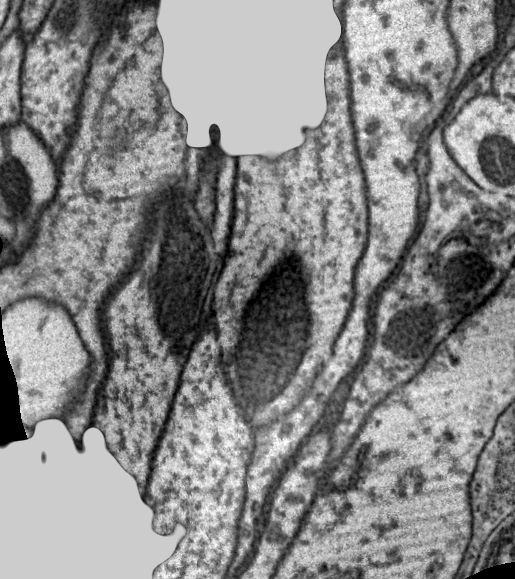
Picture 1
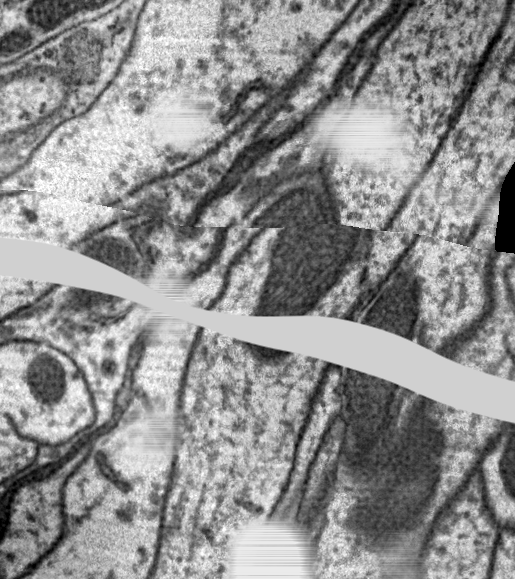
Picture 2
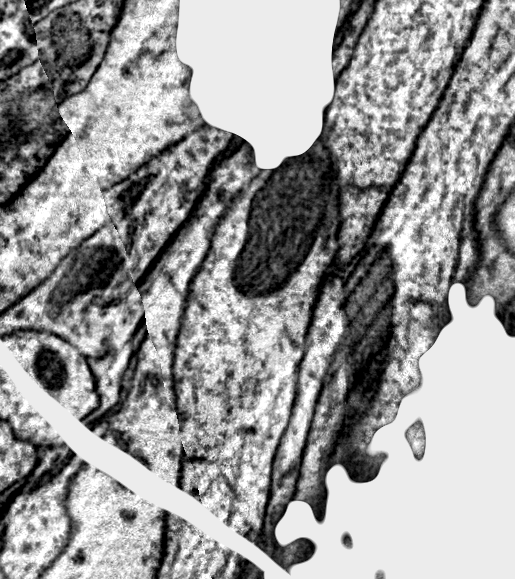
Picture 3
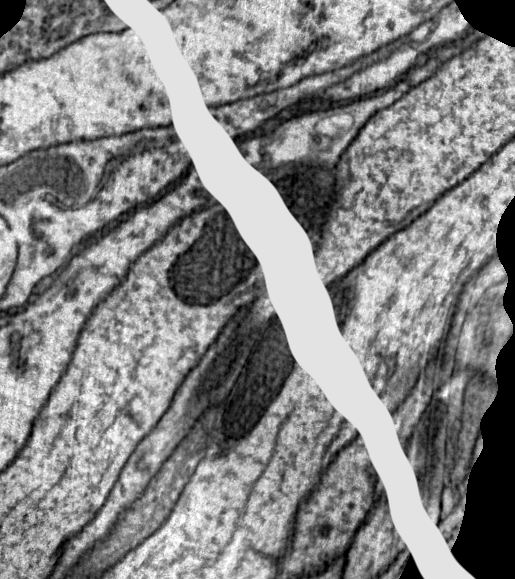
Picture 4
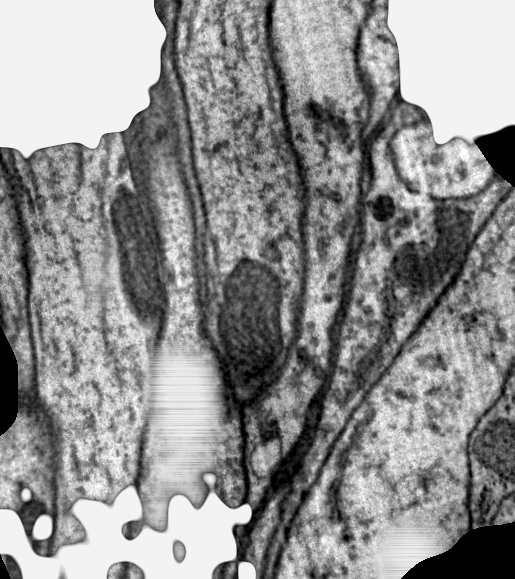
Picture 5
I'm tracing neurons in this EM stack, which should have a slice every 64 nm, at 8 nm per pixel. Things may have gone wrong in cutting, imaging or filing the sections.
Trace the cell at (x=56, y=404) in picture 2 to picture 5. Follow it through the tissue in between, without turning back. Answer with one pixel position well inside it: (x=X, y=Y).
(x=446, y=163)

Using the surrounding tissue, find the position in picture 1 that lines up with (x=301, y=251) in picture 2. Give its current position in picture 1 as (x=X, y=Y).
(x=289, y=325)

